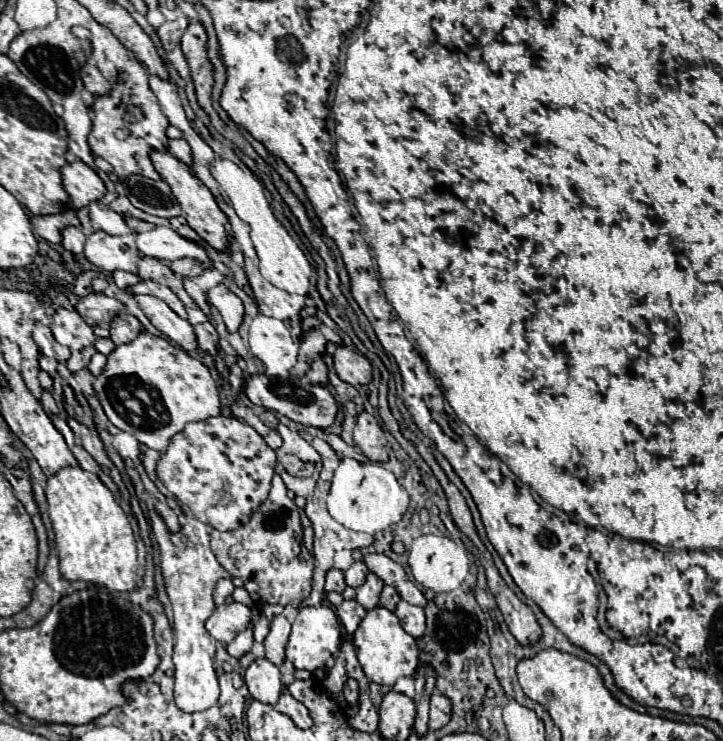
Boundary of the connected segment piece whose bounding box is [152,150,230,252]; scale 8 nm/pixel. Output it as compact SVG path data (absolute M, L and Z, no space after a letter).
M156 150L156 152L152 152L152 162L154 162L156 170L160 172L160 176L170 184L174 198L178 200L182 212L186 214L188 226L190 226L202 240L206 240L214 250L226 252L228 246L230 246L230 234L228 234L228 230L226 230L228 218L226 218L226 214L220 210L220 206L216 204L212 192L210 192L198 178L194 178L194 174L190 172L190 168L188 168L184 162L180 162L180 160L174 158L172 154L158 152L158 150Z

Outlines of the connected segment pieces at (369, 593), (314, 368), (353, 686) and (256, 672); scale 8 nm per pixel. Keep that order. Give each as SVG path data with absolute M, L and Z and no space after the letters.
M370 572L368 578L366 578L366 582L356 590L356 602L358 602L364 610L376 608L382 588L384 588L384 582L382 582L376 574Z
M322 358L310 364L306 377L312 384L326 385L328 383L328 369Z
M350 678L350 680L344 684L344 698L346 698L348 704L356 704L356 702L358 702L358 682L356 682L356 680Z
M256 658L248 666L244 680L246 680L246 686L248 686L254 700L260 700L260 702L266 702L266 704L278 702L278 696L280 696L280 690L282 690L280 670L270 660Z

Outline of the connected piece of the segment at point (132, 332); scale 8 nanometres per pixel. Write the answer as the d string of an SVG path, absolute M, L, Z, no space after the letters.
M118 314L112 320L110 326L110 340L120 346L120 344L128 344L132 342L138 334L142 332L142 324L138 322L138 318L130 316L130 314Z

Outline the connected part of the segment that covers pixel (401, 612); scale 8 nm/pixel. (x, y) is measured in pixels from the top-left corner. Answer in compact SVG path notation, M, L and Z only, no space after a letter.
M400 600L398 602L398 606L396 606L396 610L394 610L394 614L400 618L400 622L402 622L402 628L410 634L410 636L414 636L414 638L420 638L422 634L424 634L424 610L422 608L418 608L418 606L412 606L412 604L408 604L408 602L404 602L404 600Z

